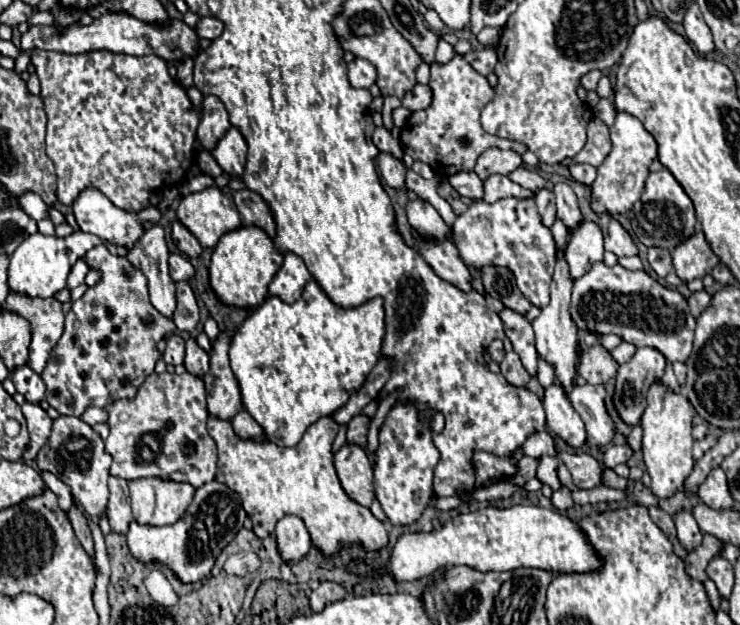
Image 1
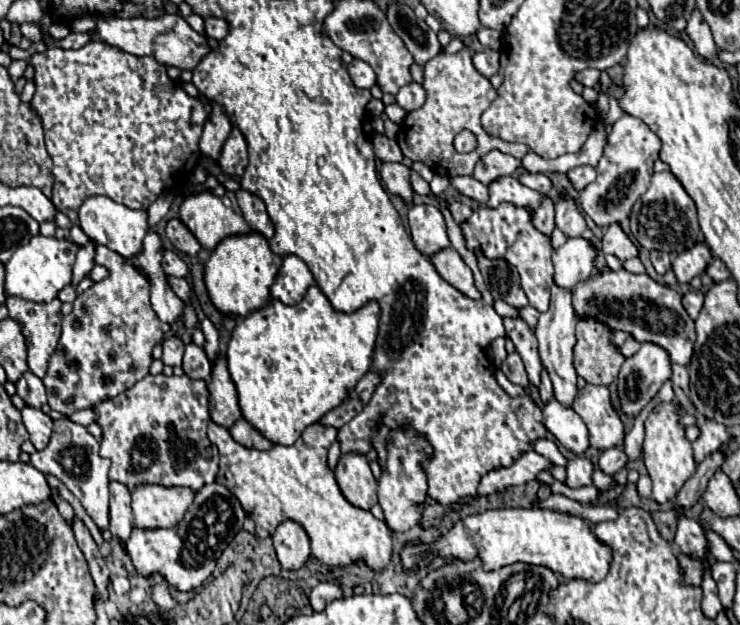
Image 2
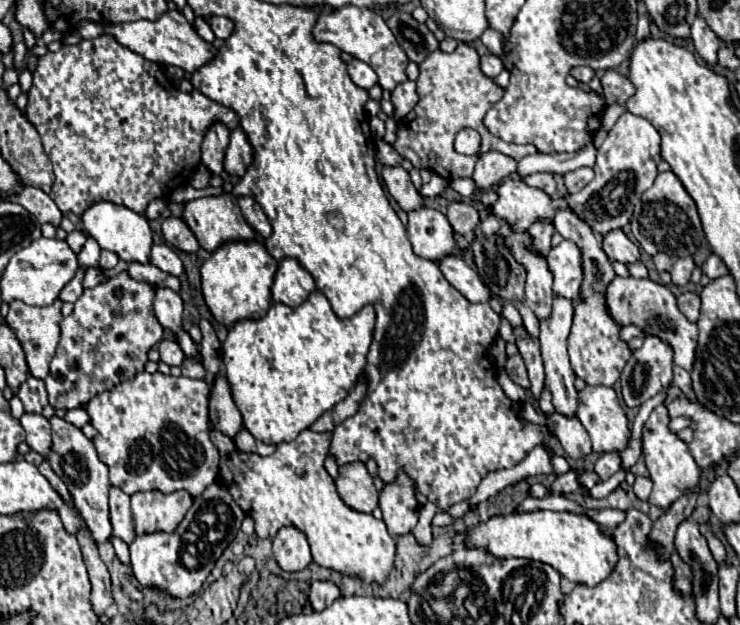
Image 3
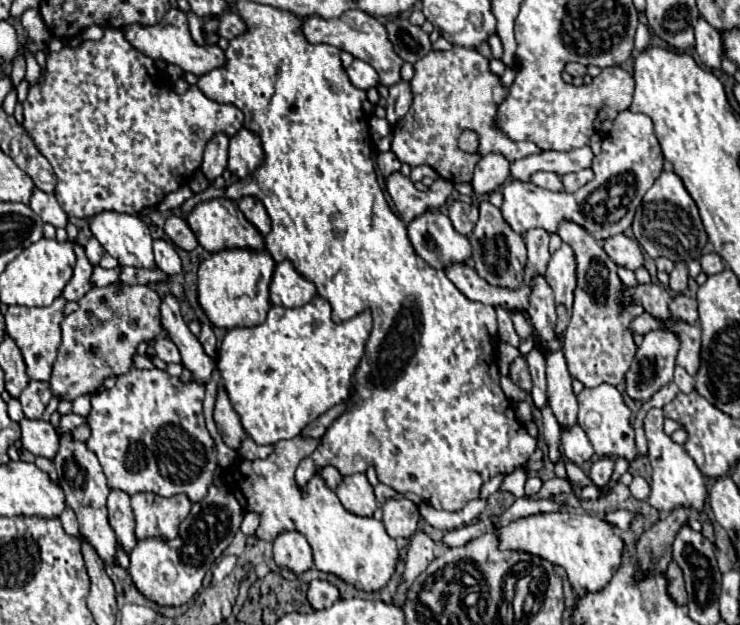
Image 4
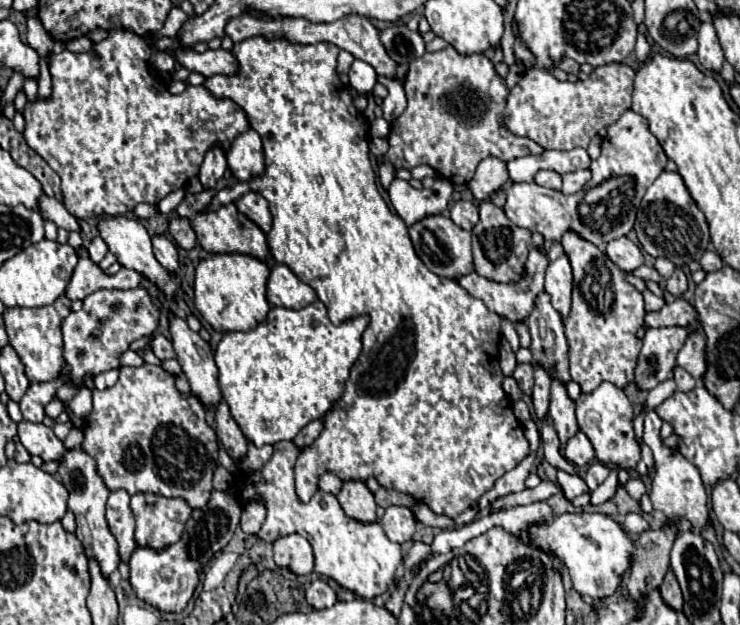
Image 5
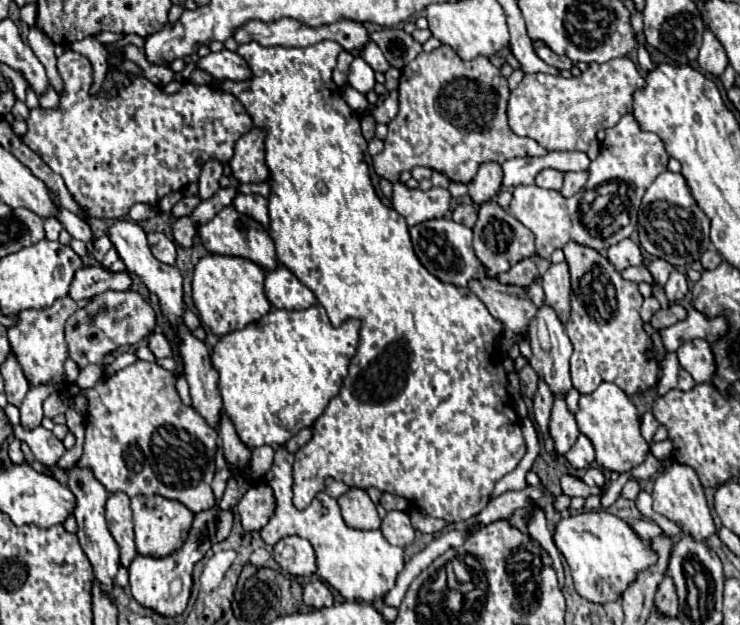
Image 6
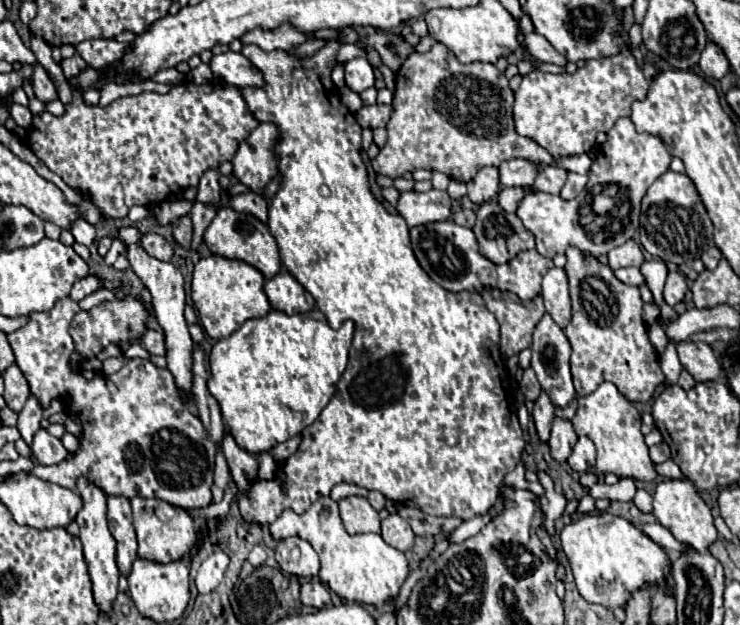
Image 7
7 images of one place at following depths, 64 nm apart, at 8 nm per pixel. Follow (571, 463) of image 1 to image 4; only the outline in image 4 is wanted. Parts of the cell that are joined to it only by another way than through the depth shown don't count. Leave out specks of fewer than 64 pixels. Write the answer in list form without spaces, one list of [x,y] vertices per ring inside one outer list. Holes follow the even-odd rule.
[[[552,478],[552,480],[546,480],[540,488],[540,492],[532,494],[532,496],[526,496],[530,500],[538,500],[538,498],[552,498],[552,496],[558,496],[558,494],[570,494],[572,492],[572,486],[568,480],[562,480],[562,478]]]

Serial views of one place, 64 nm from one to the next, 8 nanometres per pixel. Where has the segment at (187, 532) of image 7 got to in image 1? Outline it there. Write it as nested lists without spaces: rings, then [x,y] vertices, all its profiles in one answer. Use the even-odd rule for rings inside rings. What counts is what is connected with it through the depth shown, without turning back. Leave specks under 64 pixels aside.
[[[140,478],[130,482],[132,512],[138,524],[168,526],[174,524],[190,506],[194,488],[160,478]]]

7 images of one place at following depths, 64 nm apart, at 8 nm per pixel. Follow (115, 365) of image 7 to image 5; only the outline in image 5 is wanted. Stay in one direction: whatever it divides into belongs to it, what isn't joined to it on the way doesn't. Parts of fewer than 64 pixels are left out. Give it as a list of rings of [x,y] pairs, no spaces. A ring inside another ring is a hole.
[[[128,350],[128,352],[124,352],[124,354],[120,356],[120,366],[140,366],[140,364],[144,364],[144,360],[142,360],[142,356],[140,356],[138,352],[134,352],[134,350]]]

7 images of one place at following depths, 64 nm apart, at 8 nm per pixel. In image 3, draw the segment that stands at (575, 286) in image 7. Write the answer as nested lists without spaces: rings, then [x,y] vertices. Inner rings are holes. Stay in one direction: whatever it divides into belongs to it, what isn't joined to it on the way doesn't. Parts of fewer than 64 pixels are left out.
[[[560,210],[554,218],[554,228],[560,232],[564,240],[582,246],[582,270],[584,280],[580,286],[580,298],[574,302],[574,324],[568,338],[568,356],[570,366],[578,378],[582,378],[590,386],[614,386],[622,374],[622,368],[632,356],[632,350],[624,340],[620,340],[620,328],[610,314],[606,314],[606,286],[616,278],[614,266],[604,254],[600,242],[596,242],[594,232],[586,222],[582,222],[570,210]]]

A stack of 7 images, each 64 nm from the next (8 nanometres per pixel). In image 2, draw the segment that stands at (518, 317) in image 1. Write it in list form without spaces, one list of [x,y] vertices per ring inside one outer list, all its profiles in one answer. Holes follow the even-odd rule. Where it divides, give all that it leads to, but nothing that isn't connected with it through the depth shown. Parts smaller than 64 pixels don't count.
[[[504,318],[504,326],[506,326],[510,340],[516,346],[516,352],[522,356],[530,384],[538,388],[540,386],[542,362],[540,362],[540,356],[538,356],[538,342],[534,338],[534,332],[528,328],[528,324],[522,318],[516,318],[516,320]]]

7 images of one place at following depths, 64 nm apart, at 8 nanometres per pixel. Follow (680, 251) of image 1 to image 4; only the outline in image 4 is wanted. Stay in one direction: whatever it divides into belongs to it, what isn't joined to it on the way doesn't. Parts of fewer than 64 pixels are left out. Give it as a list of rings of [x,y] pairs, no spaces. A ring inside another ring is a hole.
[[[678,262],[674,272],[670,274],[670,290],[682,294],[688,288],[688,268],[684,262]]]

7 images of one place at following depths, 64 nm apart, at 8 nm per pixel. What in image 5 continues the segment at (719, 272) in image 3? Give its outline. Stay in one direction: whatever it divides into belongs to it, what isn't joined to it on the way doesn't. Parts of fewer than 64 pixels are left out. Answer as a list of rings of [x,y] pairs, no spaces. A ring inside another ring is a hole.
[[[704,252],[704,256],[700,258],[700,264],[704,272],[714,272],[722,268],[722,258],[716,252]]]

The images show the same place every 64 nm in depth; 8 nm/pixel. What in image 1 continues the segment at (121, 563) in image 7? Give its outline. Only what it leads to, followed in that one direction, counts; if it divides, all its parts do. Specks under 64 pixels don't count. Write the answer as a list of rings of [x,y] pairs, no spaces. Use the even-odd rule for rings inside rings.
[[[110,476],[108,480],[110,486],[110,502],[108,502],[108,522],[112,532],[118,534],[126,534],[132,518],[132,510],[130,510],[130,494],[128,494],[128,482],[116,476]]]

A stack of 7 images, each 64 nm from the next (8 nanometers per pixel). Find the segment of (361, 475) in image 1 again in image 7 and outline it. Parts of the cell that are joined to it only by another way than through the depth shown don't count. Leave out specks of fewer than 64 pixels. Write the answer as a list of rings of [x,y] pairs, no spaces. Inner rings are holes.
[[[348,496],[340,500],[338,506],[340,506],[340,518],[348,534],[364,534],[364,532],[380,534],[380,516],[366,498]]]

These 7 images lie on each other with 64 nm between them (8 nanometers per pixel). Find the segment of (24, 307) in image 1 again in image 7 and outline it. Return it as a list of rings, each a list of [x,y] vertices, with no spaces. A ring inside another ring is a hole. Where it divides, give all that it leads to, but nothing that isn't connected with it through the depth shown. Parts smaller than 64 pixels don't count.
[[[62,298],[48,312],[30,314],[30,322],[20,330],[8,334],[8,342],[16,356],[16,366],[22,370],[24,378],[30,384],[30,394],[38,394],[38,404],[48,408],[52,400],[62,400],[68,414],[76,416],[82,426],[80,450],[70,460],[62,460],[56,466],[36,464],[30,474],[36,478],[60,484],[64,488],[74,490],[78,478],[86,478],[90,484],[98,486],[106,496],[142,496],[142,498],[158,498],[178,508],[204,508],[212,500],[212,472],[214,472],[214,456],[216,448],[208,440],[208,434],[202,422],[188,412],[182,404],[178,390],[174,386],[174,378],[166,368],[156,368],[150,360],[132,358],[122,370],[116,374],[98,372],[92,380],[86,380],[80,370],[72,372],[70,366],[70,346],[74,340],[70,338],[70,322],[78,310],[78,304],[70,298]]]

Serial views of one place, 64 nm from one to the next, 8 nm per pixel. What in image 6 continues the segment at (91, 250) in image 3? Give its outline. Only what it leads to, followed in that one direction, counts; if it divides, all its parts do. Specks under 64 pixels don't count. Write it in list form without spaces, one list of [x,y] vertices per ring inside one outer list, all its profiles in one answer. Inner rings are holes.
[[[102,236],[102,238],[94,240],[94,258],[100,262],[110,248],[112,248],[112,242],[110,242],[108,236]]]

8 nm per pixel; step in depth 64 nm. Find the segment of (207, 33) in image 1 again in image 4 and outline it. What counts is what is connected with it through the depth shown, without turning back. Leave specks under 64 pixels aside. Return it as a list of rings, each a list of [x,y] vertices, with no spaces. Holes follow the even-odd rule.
[[[226,12],[220,18],[220,28],[218,28],[218,36],[234,40],[236,36],[246,32],[246,22],[240,18],[240,14],[236,12]]]

